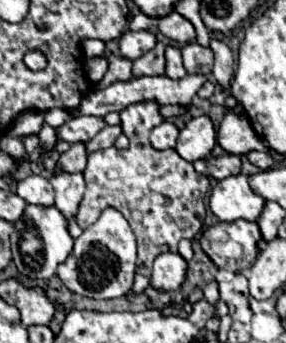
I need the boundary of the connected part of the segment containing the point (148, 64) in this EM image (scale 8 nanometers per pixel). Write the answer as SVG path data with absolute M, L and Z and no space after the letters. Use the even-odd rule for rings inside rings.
M159 41L155 49L147 51L147 55L133 61L133 77L141 75L165 75L165 49L167 43Z

